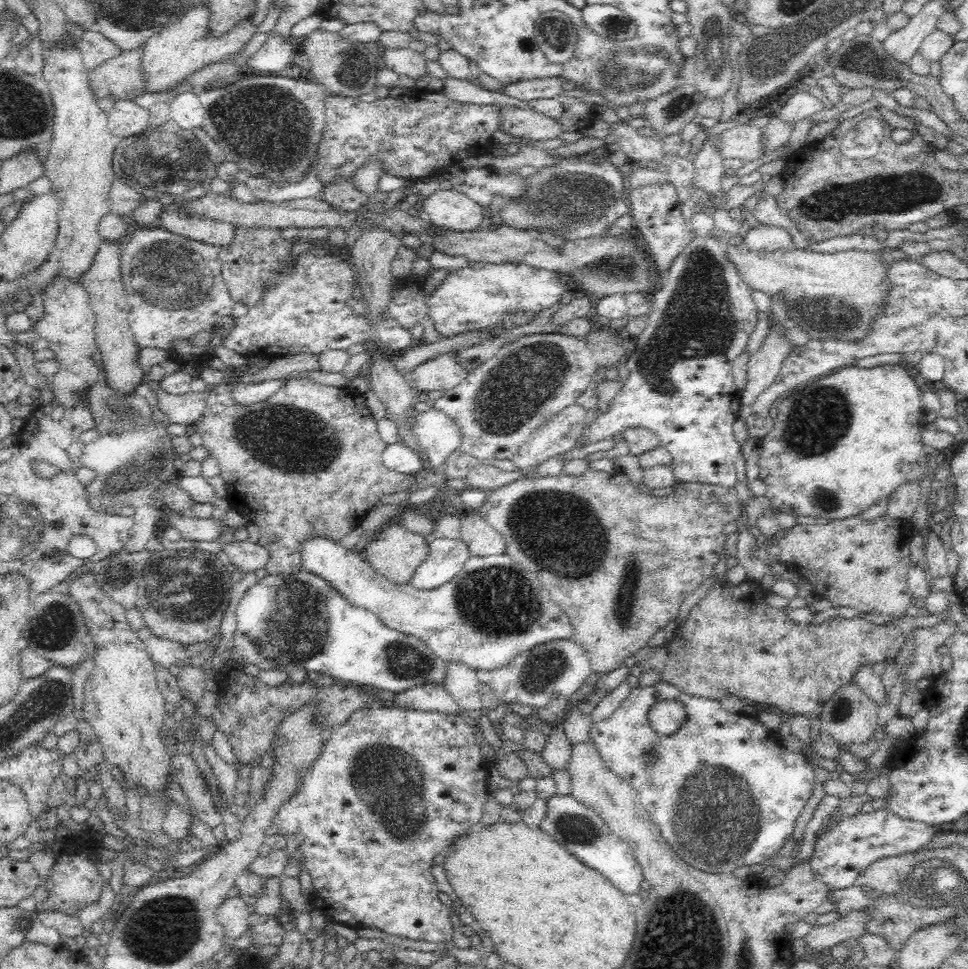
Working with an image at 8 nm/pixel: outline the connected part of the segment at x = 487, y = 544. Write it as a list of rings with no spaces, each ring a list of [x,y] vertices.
[[[469,511],[461,517],[460,538],[468,545],[469,553],[474,556],[504,554],[504,537],[490,526],[477,511]]]

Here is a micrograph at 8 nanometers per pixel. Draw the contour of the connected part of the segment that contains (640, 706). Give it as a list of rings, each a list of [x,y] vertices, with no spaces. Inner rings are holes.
[[[660,681],[658,684],[654,684],[654,686],[632,688],[632,692],[626,696],[626,700],[618,706],[618,709],[608,718],[593,722],[589,732],[589,740],[596,746],[605,766],[638,791],[642,806],[648,812],[652,822],[660,829],[663,839],[672,847],[672,850],[686,864],[710,874],[732,873],[735,868],[740,868],[740,866],[752,866],[752,864],[769,861],[770,857],[774,856],[784,846],[788,838],[792,836],[794,822],[796,822],[800,812],[803,811],[804,805],[808,802],[808,798],[812,795],[812,790],[816,784],[815,768],[812,762],[810,762],[810,758],[804,756],[804,754],[801,755],[786,750],[777,731],[766,729],[757,716],[749,716],[743,713],[734,714],[726,711],[720,707],[718,701],[711,700],[710,698],[691,696],[686,694],[686,692],[680,691],[676,686]],[[666,700],[681,702],[685,706],[687,716],[684,724],[676,732],[668,736],[659,735],[648,723],[648,712],[650,712],[652,704]]]

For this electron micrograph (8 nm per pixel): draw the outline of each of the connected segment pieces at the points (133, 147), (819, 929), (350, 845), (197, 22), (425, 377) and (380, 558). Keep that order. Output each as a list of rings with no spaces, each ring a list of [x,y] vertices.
[[[172,119],[158,127],[150,124],[141,134],[117,141],[114,152],[115,179],[164,204],[192,203],[211,192],[217,166],[211,162],[193,130],[183,130]]]
[[[856,910],[830,924],[814,924],[803,940],[816,953],[823,952],[844,940],[857,939],[862,933],[866,933],[870,917],[867,910]]]
[[[364,706],[352,713],[344,724],[332,728],[320,757],[302,778],[302,784],[295,795],[290,800],[284,801],[284,804],[276,810],[276,818],[272,820],[271,825],[273,830],[295,834],[300,832],[305,836],[301,844],[301,852],[303,852],[303,864],[311,876],[314,887],[309,899],[312,908],[320,911],[320,914],[332,922],[343,923],[355,930],[378,928],[386,934],[395,934],[402,938],[410,938],[410,940],[428,940],[428,942],[437,943],[450,941],[453,934],[450,914],[453,910],[440,902],[438,898],[440,890],[431,868],[458,837],[466,836],[481,828],[480,819],[484,812],[489,787],[487,779],[489,767],[490,764],[484,758],[472,727],[460,717],[459,713],[405,709],[398,706]]]
[[[204,3],[193,6],[182,18],[153,34],[142,46],[142,69],[144,69],[144,92],[159,93],[184,83],[188,75],[208,63],[221,63],[226,59],[238,59],[237,54],[254,33],[256,25],[250,18],[236,23],[226,34],[214,37],[208,29],[210,7]]]
[[[446,352],[438,354],[436,358],[418,364],[410,372],[408,378],[413,384],[414,389],[419,392],[430,392],[432,390],[444,390],[458,386],[467,376],[457,361],[455,353]]]
[[[392,522],[380,532],[376,532],[374,538],[367,543],[361,554],[370,563],[378,574],[382,574],[394,583],[408,583],[421,562],[425,561],[429,552],[429,543],[424,539],[424,535],[416,534],[400,522]]]

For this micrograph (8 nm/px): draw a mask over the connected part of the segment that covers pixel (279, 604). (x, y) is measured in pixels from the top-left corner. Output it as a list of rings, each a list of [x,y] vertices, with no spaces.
[[[304,568],[300,569],[296,573],[278,573],[270,574],[258,579],[258,582],[254,586],[250,586],[246,590],[244,596],[240,599],[237,606],[237,628],[233,634],[233,645],[239,661],[243,665],[256,665],[261,670],[280,670],[284,672],[292,672],[297,669],[304,669],[306,671],[320,672],[330,675],[337,683],[350,686],[369,686],[370,688],[378,691],[382,689],[384,691],[390,691],[398,694],[404,692],[404,690],[412,689],[420,684],[435,684],[436,686],[445,685],[446,682],[446,662],[442,658],[436,657],[436,654],[420,639],[412,634],[403,634],[398,630],[392,630],[385,626],[372,612],[362,609],[360,607],[352,605],[348,602],[344,596],[340,595],[336,589],[330,583],[326,582],[324,578],[318,576],[316,573],[306,571]]]

